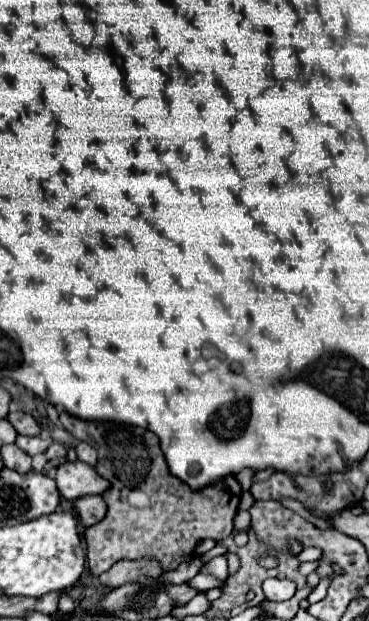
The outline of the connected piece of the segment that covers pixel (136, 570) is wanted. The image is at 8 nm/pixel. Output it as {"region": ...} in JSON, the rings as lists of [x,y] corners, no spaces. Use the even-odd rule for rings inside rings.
{"region":[[[119,560],[99,576],[99,582],[107,588],[117,588],[127,582],[137,582],[141,576],[157,578],[159,574],[161,568],[155,560]]]}

